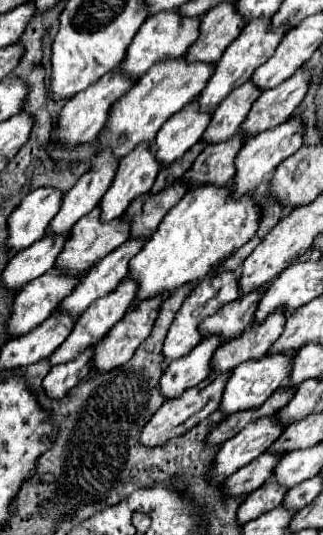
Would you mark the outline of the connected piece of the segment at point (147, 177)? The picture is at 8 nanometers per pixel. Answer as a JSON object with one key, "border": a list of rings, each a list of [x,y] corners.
{"border":[[[142,145],[136,149],[136,153],[128,153],[124,161],[120,161],[120,167],[112,179],[110,189],[104,193],[104,197],[98,203],[100,209],[100,221],[108,223],[120,217],[128,205],[148,193],[152,189],[152,183],[158,175],[156,161],[152,161],[152,153],[148,153],[148,145]]]}

